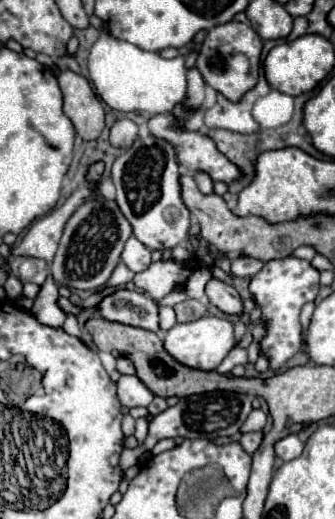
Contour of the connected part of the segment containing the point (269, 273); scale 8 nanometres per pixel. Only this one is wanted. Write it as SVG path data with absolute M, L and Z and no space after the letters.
M285 257L279 261L265 263L263 269L251 279L249 291L257 297L257 307L261 309L261 319L265 321L267 333L259 341L259 353L267 357L269 367L277 371L301 349L301 323L299 311L305 303L315 301L319 293L319 271L311 267L309 261Z

